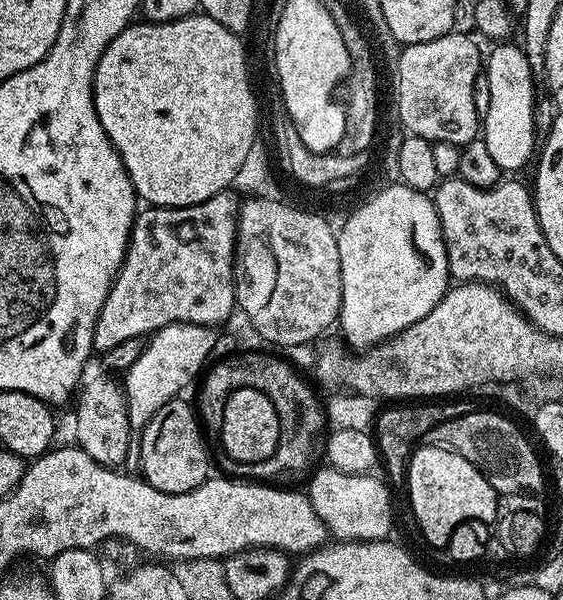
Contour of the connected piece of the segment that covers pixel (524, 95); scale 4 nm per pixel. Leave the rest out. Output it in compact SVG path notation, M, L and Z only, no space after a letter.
M497 43L497 48L486 56L486 71L490 78L490 110L486 110L482 118L482 139L494 162L498 162L501 173L516 174L531 156L533 159L538 144L534 128L536 84L533 83L523 47L516 45L515 48L508 43Z

